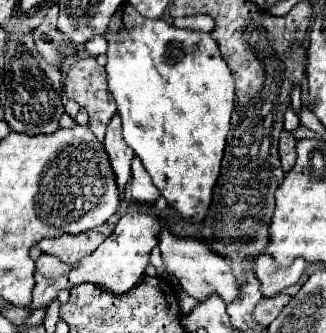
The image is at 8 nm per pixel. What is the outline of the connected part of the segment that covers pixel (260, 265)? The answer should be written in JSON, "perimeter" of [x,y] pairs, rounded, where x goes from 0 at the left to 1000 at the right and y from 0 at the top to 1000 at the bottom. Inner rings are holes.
{"perimeter":[[[804,760],[798,772],[785,772],[785,802],[779,802],[779,820],[785,820],[791,844],[804,850],[804,886],[840,892],[840,886],[865,880],[871,868],[908,856],[933,802],[939,802],[939,790],[926,778],[908,778],[890,802],[853,808],[853,802],[840,802],[834,772],[822,760]]]}

